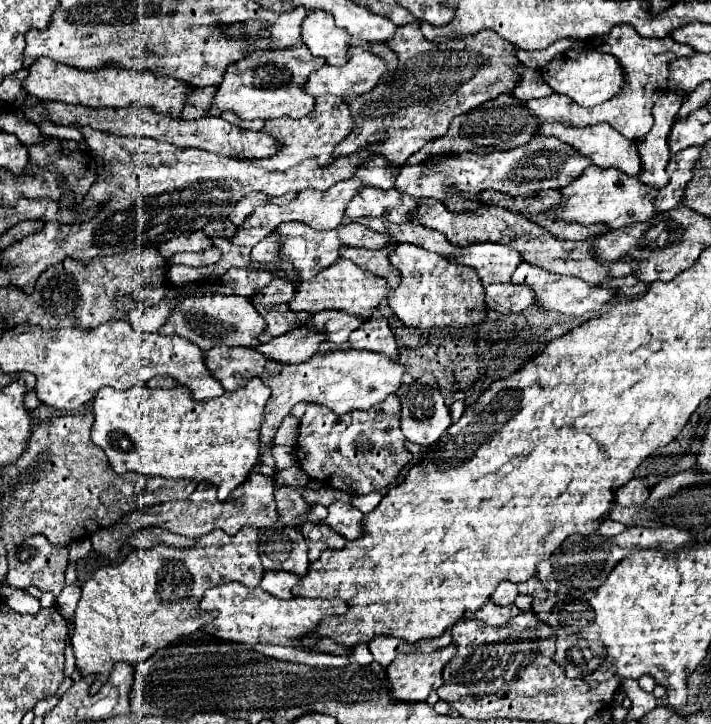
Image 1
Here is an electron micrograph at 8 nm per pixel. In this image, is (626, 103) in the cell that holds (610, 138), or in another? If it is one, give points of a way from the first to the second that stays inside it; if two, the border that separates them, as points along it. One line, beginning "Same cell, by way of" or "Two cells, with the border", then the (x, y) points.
Two cells, with the border (542, 123), (557, 121), (566, 125), (574, 125), (574, 127), (587, 127), (606, 122), (615, 128), (617, 132), (625, 136), (627, 140), (638, 141)

